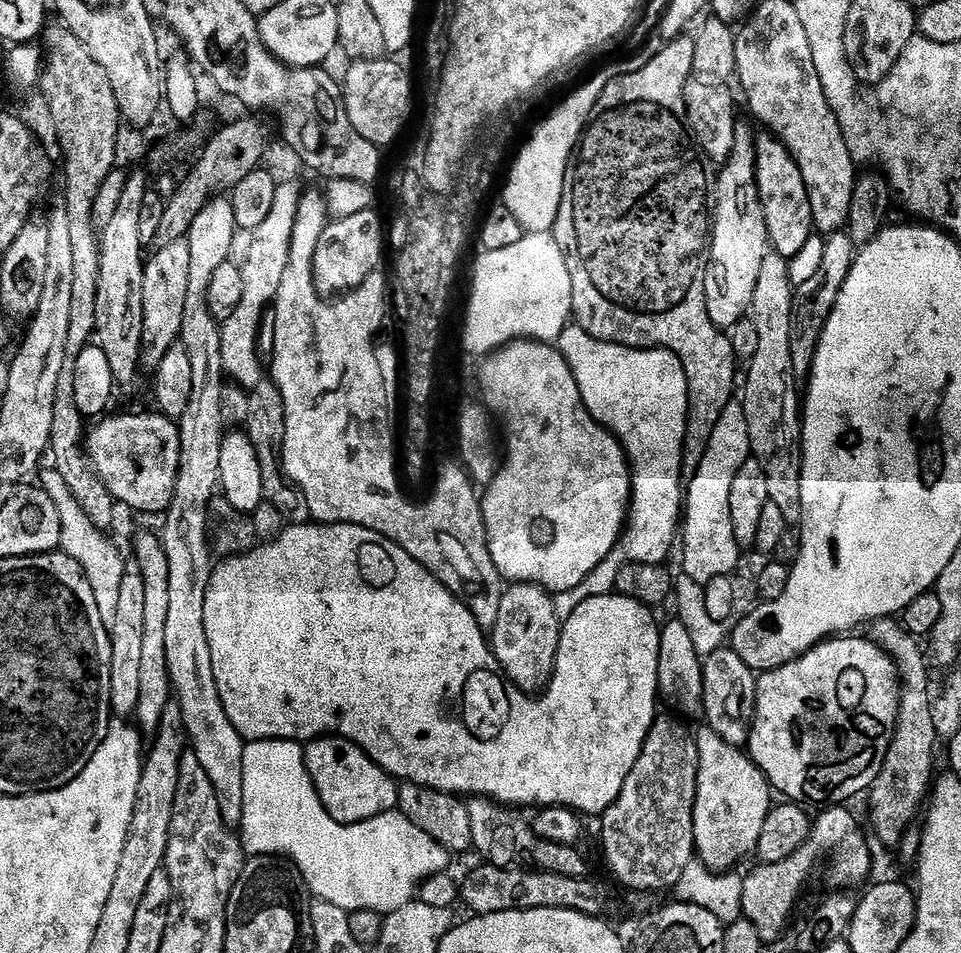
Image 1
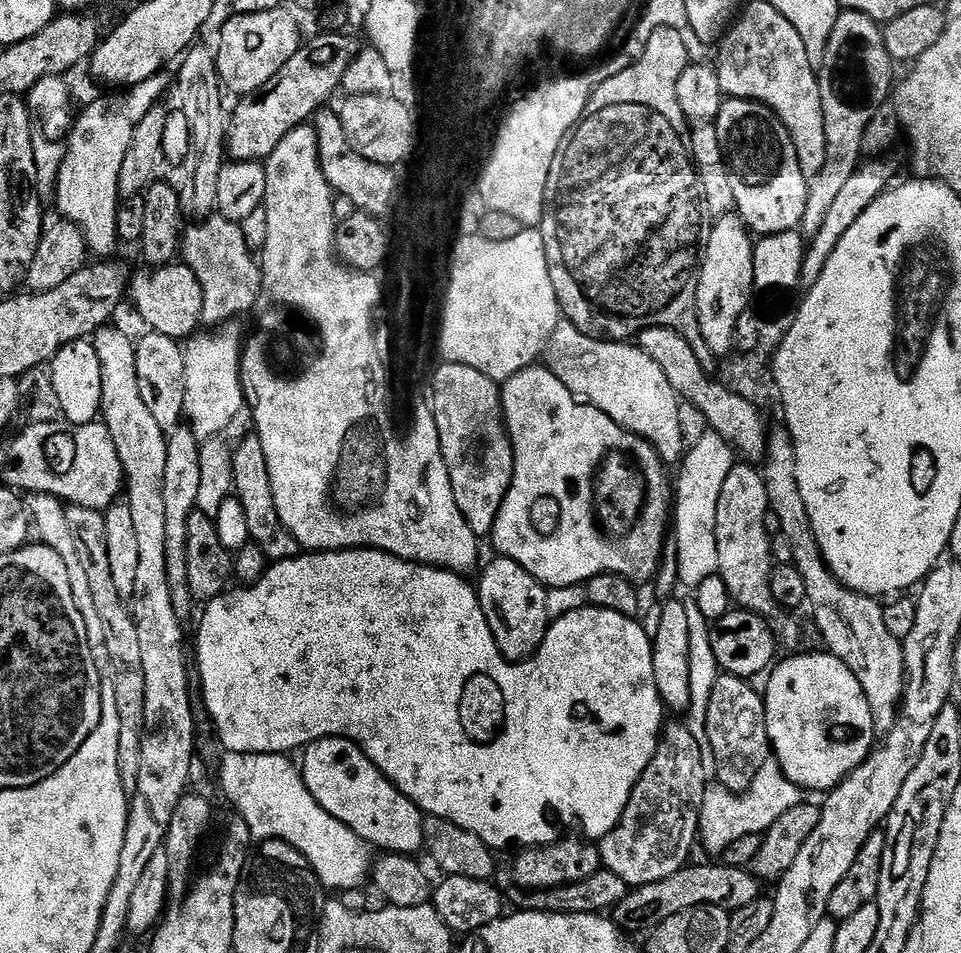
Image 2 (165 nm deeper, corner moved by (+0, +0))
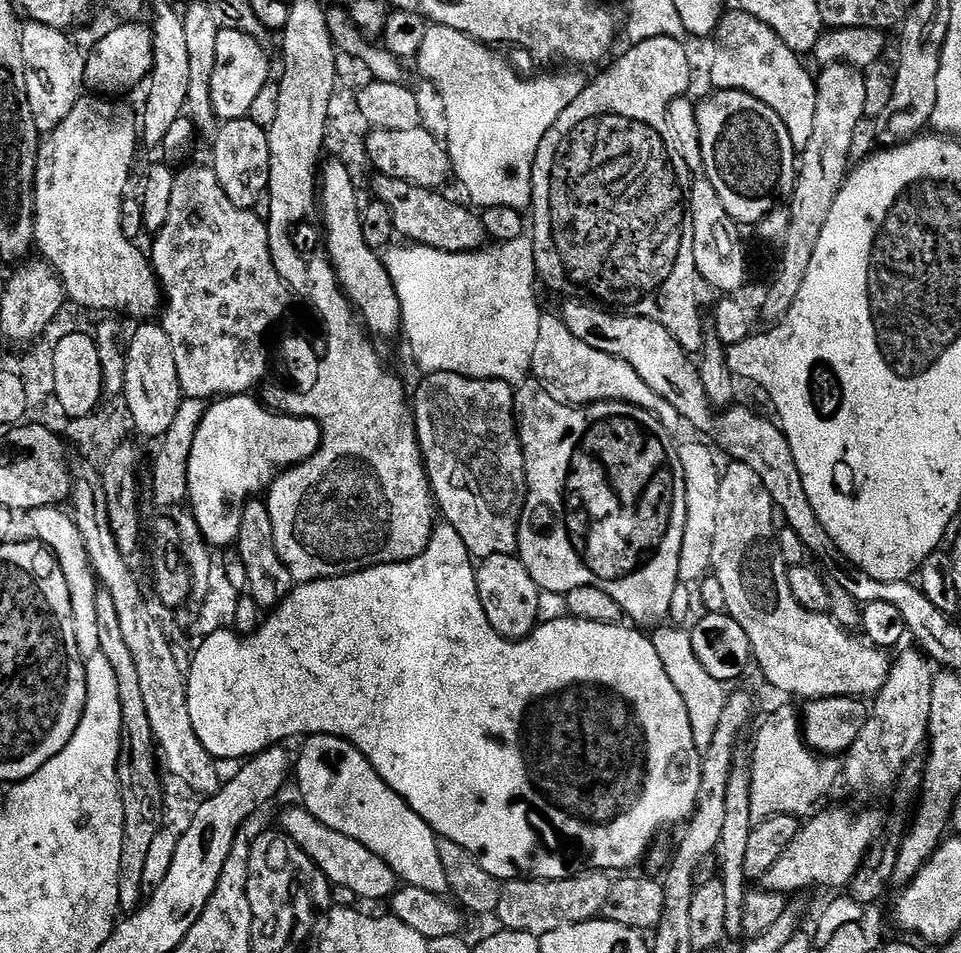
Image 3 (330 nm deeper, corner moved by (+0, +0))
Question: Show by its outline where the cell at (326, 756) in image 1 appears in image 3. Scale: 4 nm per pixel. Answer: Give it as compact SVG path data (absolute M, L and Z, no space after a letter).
M310 736L294 760L294 784L300 787L303 807L318 822L362 842L374 850L405 885L421 887L435 895L448 892L446 870L438 858L438 837L430 825L374 770L374 766L341 736Z

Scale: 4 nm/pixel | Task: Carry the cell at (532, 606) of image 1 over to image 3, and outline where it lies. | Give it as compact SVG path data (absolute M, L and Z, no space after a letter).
M519 555L491 556L479 561L476 569L476 585L482 610L486 610L490 626L494 626L494 630L500 636L506 637L507 640L523 640L536 629L541 619L539 616L542 589L536 585L534 578L530 578Z

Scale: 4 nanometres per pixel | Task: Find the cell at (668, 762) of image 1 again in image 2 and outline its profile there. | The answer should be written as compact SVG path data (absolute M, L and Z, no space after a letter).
M684 722L669 723L661 733L654 758L630 794L630 802L618 826L614 826L614 830L599 841L603 867L607 871L618 874L618 878L622 878L622 882L626 882L633 889L641 888L644 884L662 882L662 878L670 878L670 874L685 867L689 863L688 855L691 854L692 847L698 844L700 811L707 785L708 782L702 771L702 754L698 742Z

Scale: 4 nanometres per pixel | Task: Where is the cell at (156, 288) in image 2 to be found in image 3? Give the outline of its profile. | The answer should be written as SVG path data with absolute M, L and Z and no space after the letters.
M88 94L81 98L66 118L54 131L43 137L40 153L36 159L36 239L35 247L40 248L39 255L47 260L55 272L60 275L64 283L64 295L69 301L72 300L80 308L93 308L100 314L120 314L116 312L129 312L132 316L144 316L140 318L152 318L161 311L162 293L160 281L156 279L156 272L152 269L149 257L139 252L137 245L128 240L123 234L121 222L121 208L126 197L124 187L128 184L128 175L132 172L132 163L136 160L136 144L138 148L138 116L131 112L124 104L115 104L117 101L112 98L101 98L96 94Z

